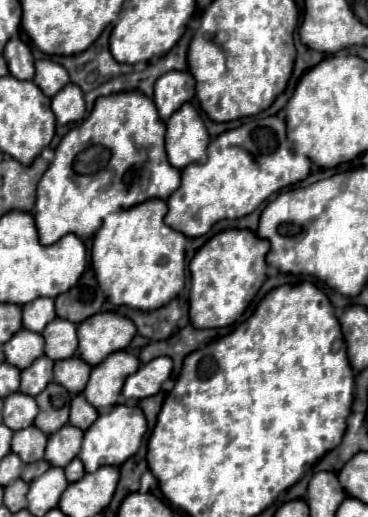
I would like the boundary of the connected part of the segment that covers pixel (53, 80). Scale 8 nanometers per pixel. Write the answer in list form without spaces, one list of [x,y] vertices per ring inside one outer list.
[[[39,60],[35,62],[35,78],[33,82],[45,92],[45,96],[53,98],[67,82],[69,82],[69,74],[67,70],[51,60]]]

